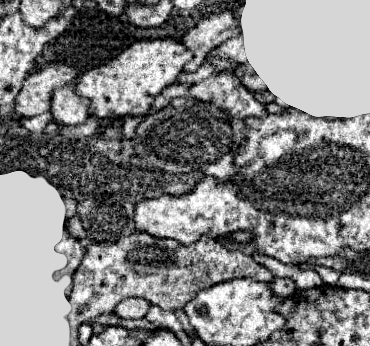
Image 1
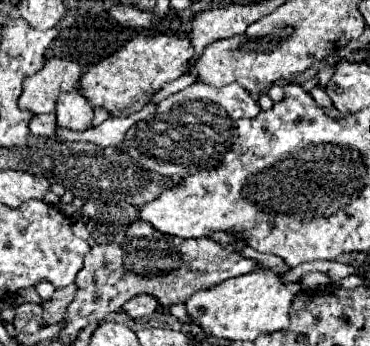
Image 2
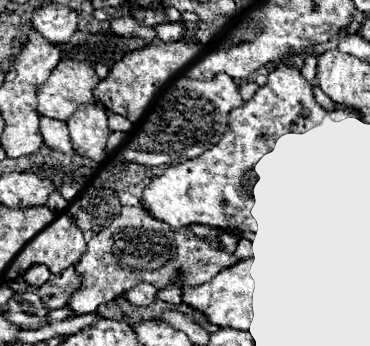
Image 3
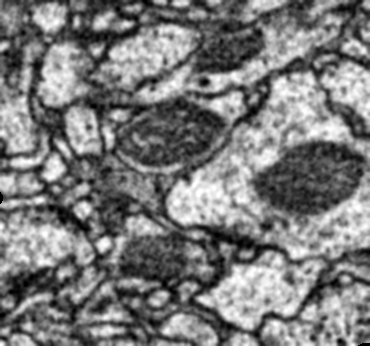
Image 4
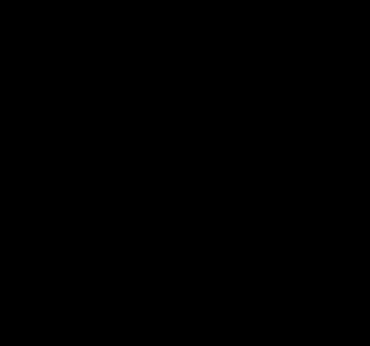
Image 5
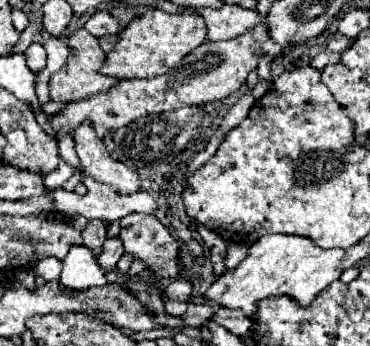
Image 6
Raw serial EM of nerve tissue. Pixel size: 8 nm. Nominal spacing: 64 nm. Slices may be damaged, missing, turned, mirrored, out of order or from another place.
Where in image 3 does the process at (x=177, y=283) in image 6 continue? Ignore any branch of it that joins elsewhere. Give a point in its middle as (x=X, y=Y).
(x=141, y=295)

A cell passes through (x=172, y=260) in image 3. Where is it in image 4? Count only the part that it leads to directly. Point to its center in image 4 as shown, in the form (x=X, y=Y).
(x=145, y=257)

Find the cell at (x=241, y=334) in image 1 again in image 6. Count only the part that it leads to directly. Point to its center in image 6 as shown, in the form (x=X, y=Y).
(x=278, y=266)

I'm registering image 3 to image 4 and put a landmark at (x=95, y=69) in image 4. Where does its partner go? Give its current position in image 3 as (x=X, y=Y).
(x=106, y=80)

